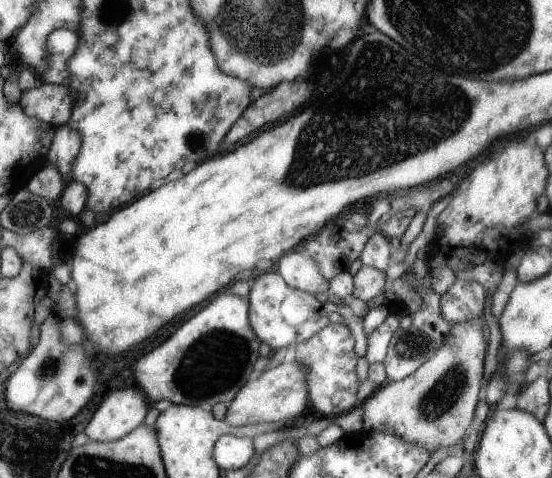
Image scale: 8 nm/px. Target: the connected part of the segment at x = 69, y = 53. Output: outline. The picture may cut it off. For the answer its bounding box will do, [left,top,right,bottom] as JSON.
[39,28,78,87]

